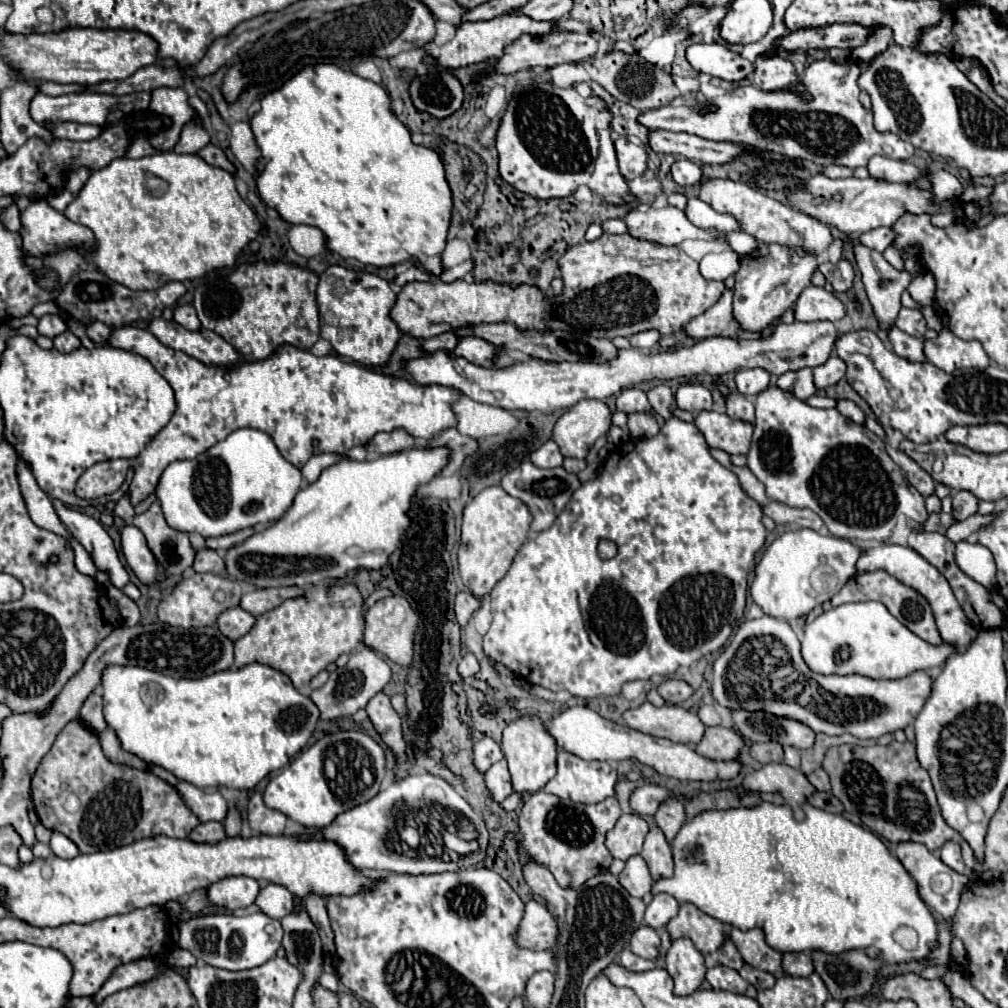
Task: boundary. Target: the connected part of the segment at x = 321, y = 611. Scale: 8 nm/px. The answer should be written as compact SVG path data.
M314 584L312 588L304 590L302 596L290 598L290 600L282 602L278 608L262 614L256 620L256 624L252 626L252 630L234 642L234 664L236 664L236 668L242 668L252 662L266 664L266 666L272 666L272 668L284 672L286 676L290 676L290 680L294 682L294 686L298 690L306 688L308 682L320 670L324 670L328 664L332 664L340 654L350 654L362 644L364 614L366 614L366 604L356 586L352 586L352 584L344 584L344 586L342 584Z

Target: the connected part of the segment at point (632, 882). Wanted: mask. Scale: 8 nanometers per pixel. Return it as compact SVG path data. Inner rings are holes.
M642 856L628 858L624 870L618 874L618 880L624 886L624 890L628 894L632 894L634 898L644 898L646 894L650 896L650 890L652 890L652 884L654 884L650 870L648 870Z

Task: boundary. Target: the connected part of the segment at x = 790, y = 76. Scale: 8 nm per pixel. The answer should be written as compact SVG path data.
M766 50L758 54L754 62L754 74L750 76L750 82L762 90L782 90L782 88L794 88L802 92L806 98L806 90L800 86L800 78L794 72L794 66L790 60L782 56L772 56L772 50Z

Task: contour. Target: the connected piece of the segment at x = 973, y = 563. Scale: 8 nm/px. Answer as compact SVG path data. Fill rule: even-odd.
M958 542L956 544L956 564L964 574L974 578L988 590L996 590L996 564L994 556L982 544Z

